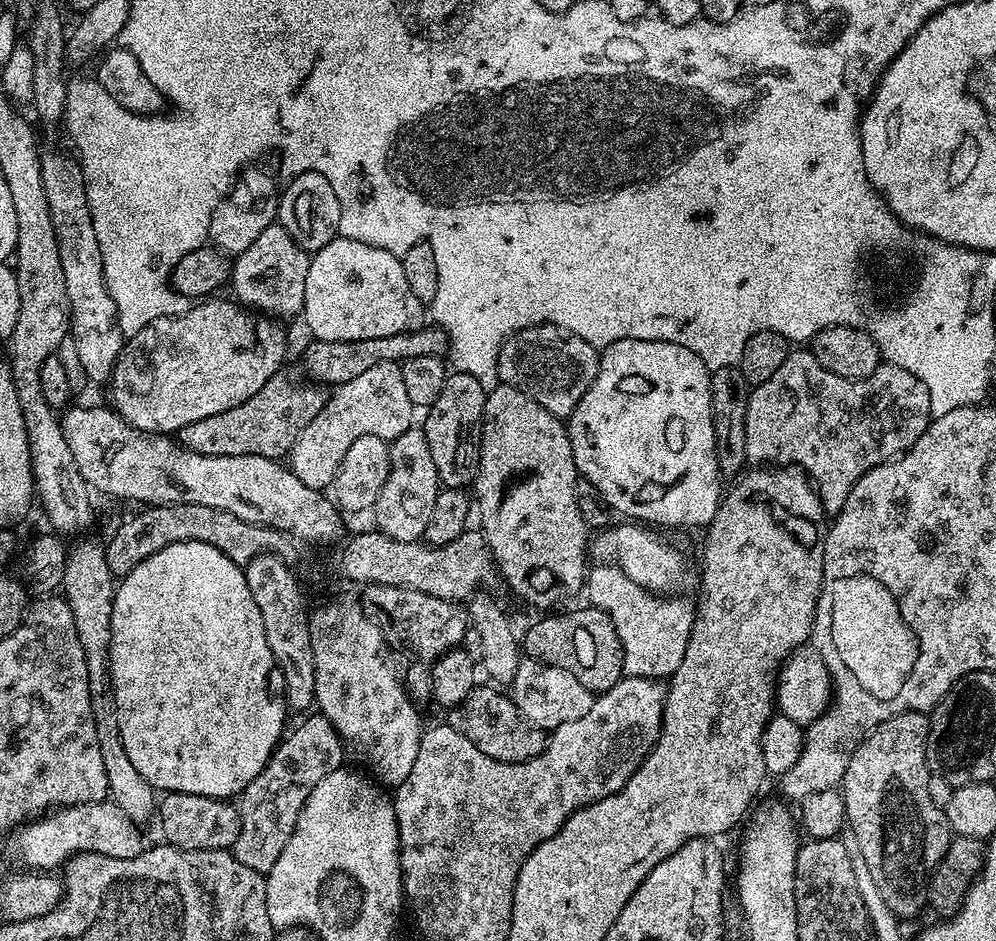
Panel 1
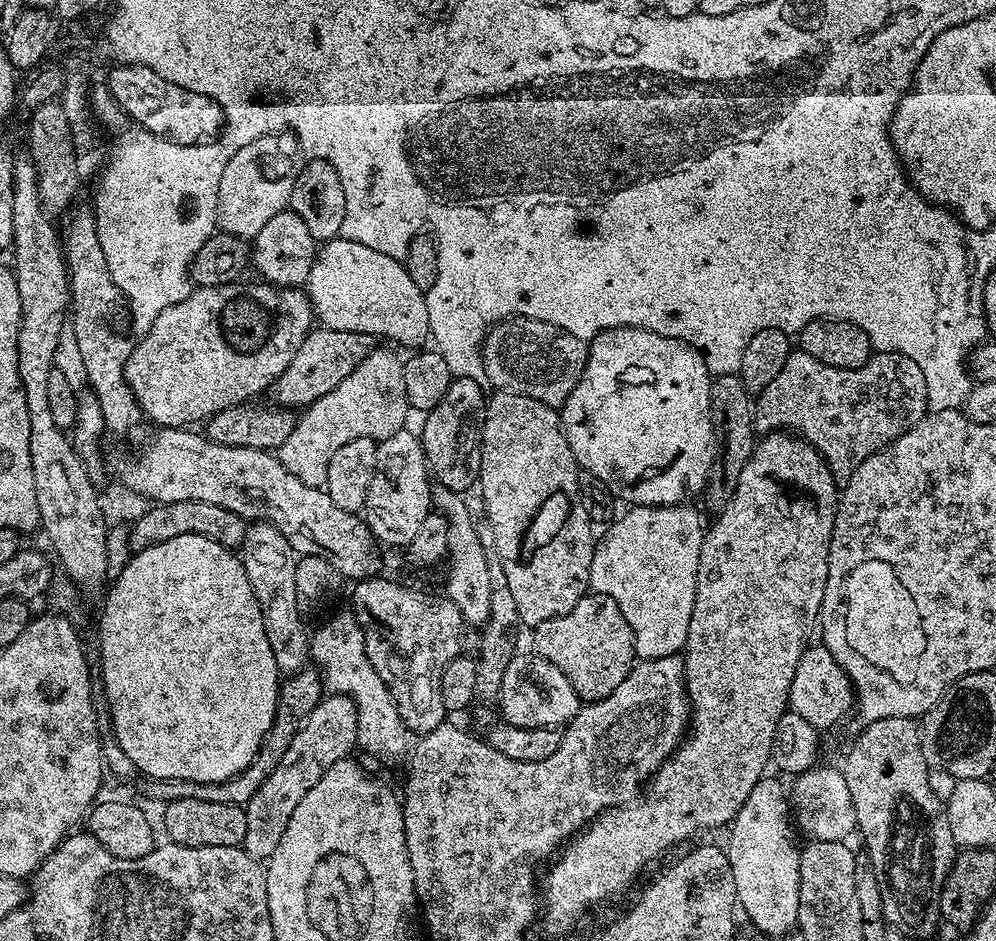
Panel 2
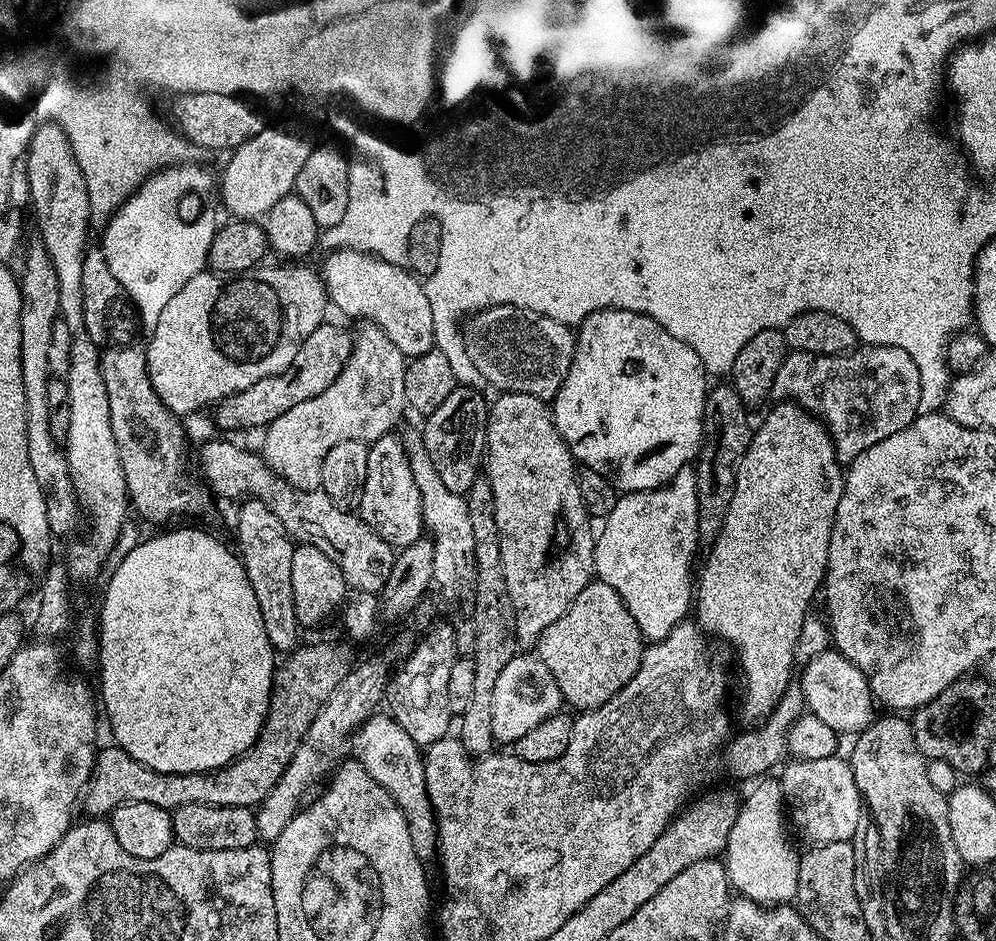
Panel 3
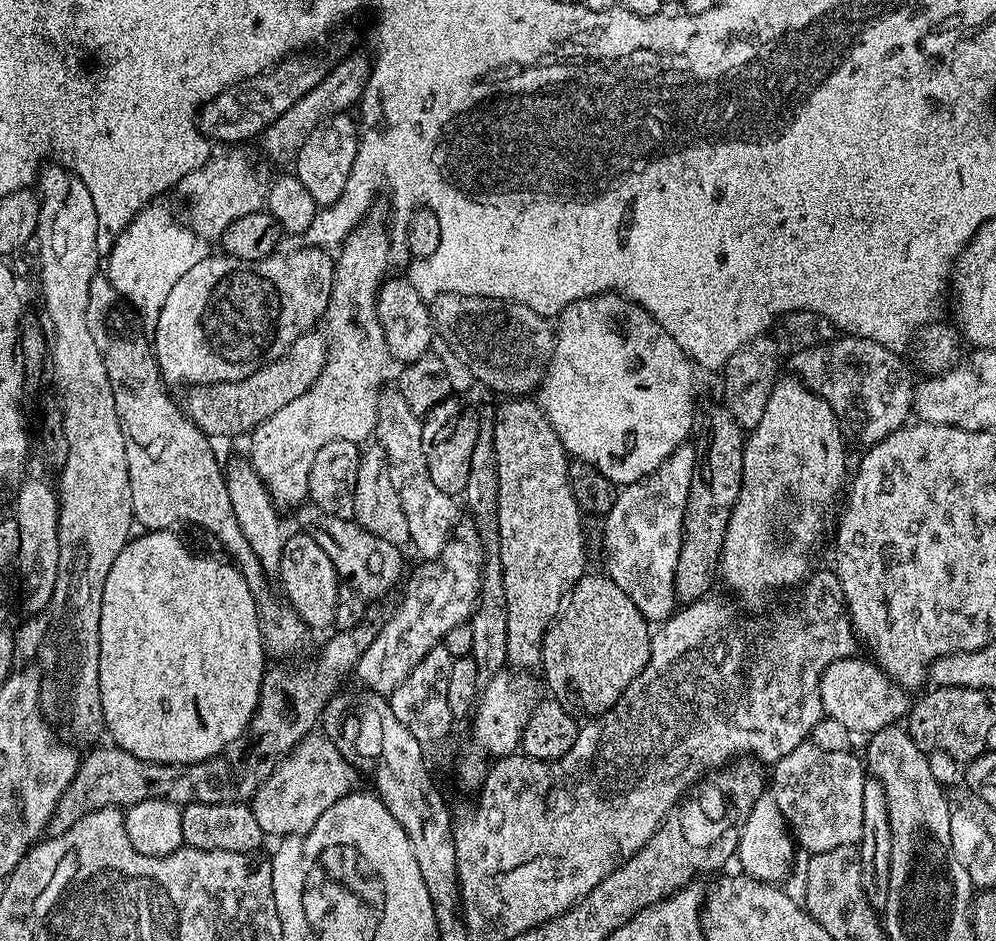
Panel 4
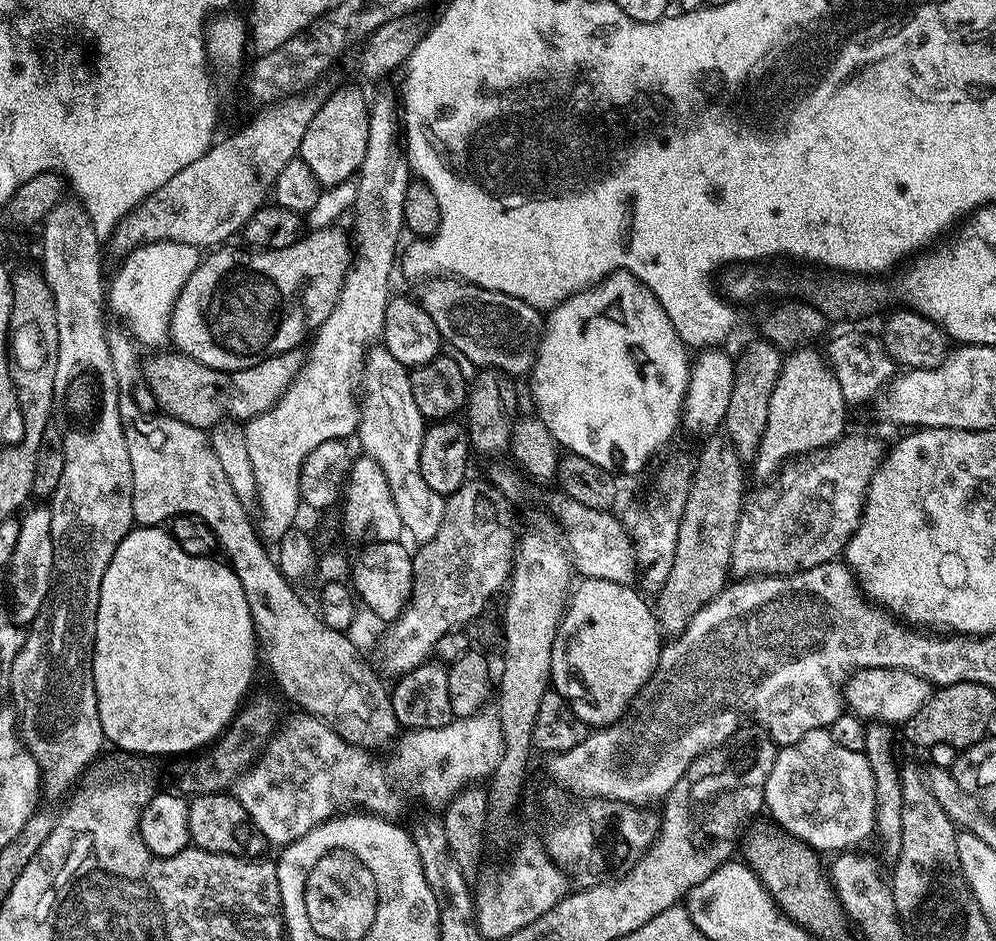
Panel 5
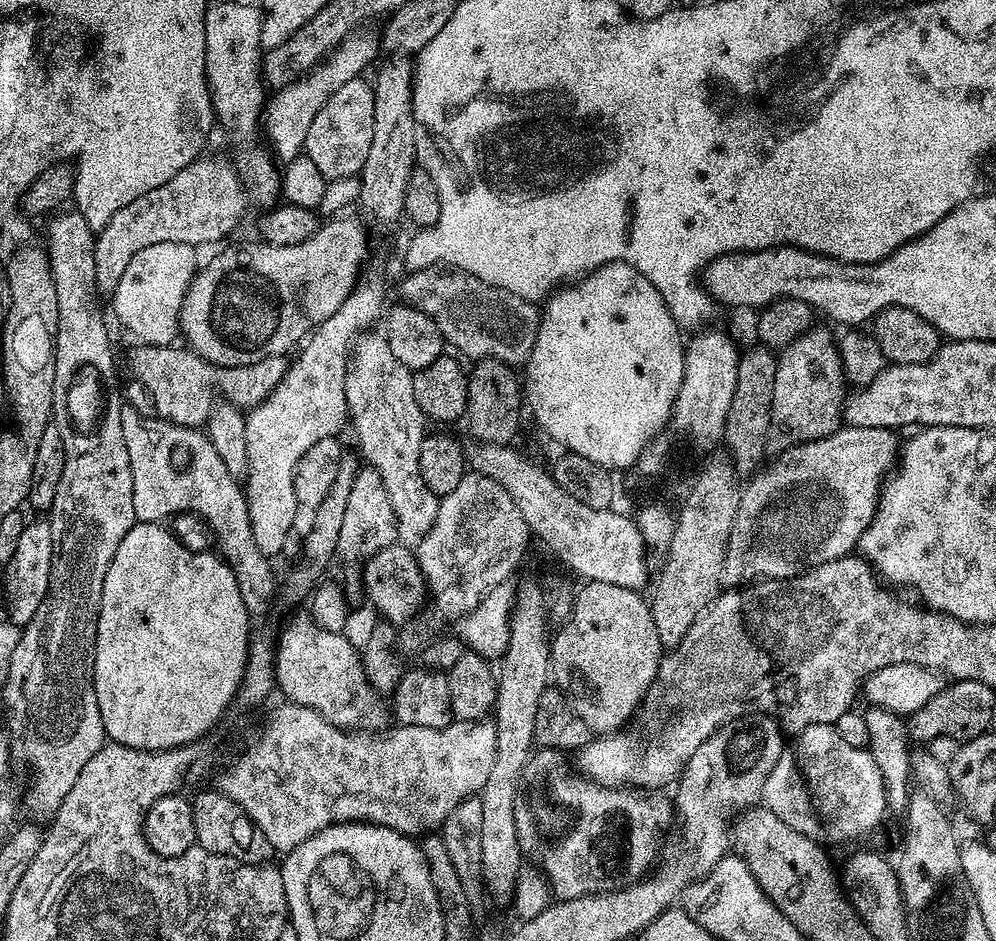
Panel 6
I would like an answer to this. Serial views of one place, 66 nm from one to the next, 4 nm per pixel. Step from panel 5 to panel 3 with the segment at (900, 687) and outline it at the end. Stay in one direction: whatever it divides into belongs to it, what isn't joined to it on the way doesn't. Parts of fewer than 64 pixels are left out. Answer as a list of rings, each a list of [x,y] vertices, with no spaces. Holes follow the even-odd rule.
[[[835,650],[822,651],[805,664],[808,665],[805,666],[804,673],[801,676],[799,673],[798,676],[798,688],[804,693],[807,711],[822,718],[822,722],[826,722],[826,726],[830,726],[830,730],[837,734],[863,732],[872,723],[877,715],[876,708],[878,709],[864,671]]]

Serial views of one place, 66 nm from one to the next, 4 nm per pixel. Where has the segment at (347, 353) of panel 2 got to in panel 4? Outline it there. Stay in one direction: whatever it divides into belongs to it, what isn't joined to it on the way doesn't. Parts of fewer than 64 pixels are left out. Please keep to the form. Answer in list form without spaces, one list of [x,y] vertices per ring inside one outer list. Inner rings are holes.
[[[323,331],[303,332],[292,343],[285,356],[272,360],[238,382],[191,385],[185,391],[188,393],[185,394],[184,400],[182,399],[183,410],[198,426],[198,430],[205,432],[209,438],[247,437],[262,422],[266,422],[266,418],[278,414],[282,406],[294,402],[294,398],[306,394],[306,390],[310,390],[310,386],[318,382],[328,361],[329,347],[329,337]]]

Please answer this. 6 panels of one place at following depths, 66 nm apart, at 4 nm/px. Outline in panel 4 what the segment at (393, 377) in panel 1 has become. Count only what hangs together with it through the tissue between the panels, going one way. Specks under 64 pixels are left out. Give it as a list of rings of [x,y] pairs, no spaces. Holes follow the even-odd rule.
[[[364,218],[353,227],[339,249],[340,256],[335,257],[330,315],[326,320],[330,347],[322,374],[306,394],[282,406],[278,414],[266,418],[250,433],[252,469],[260,475],[277,505],[300,506],[308,500],[310,466],[314,466],[314,458],[326,442],[345,440],[360,444],[375,433],[380,420],[380,387],[390,365],[376,301],[380,298],[380,285],[389,275],[388,251],[393,248],[387,223]]]

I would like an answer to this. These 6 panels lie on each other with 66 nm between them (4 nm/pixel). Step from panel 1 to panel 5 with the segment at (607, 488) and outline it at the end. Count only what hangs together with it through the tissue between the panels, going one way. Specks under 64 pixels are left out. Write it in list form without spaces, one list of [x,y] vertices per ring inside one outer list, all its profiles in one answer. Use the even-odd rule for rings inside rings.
[[[611,272],[609,276],[598,281],[590,288],[583,288],[578,294],[566,298],[557,308],[547,313],[546,323],[542,328],[540,349],[536,352],[536,362],[530,373],[532,380],[532,400],[536,403],[535,415],[544,423],[546,430],[556,440],[557,445],[565,453],[582,458],[590,458],[598,466],[602,466],[607,472],[621,474],[620,472],[640,472],[648,464],[648,459],[671,438],[682,424],[684,399],[688,389],[690,375],[689,349],[680,340],[678,330],[674,330],[674,322],[666,318],[666,310],[654,298],[654,294],[641,280],[634,278],[628,272]]]

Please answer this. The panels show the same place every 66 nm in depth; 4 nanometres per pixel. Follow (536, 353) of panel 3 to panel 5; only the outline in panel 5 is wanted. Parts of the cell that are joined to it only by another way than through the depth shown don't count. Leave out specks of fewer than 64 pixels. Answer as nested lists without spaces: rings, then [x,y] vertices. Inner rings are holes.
[[[432,278],[427,281],[426,287],[428,289],[422,297],[426,314],[430,314],[434,326],[438,326],[441,341],[447,347],[449,344],[453,353],[459,354],[465,361],[468,359],[470,363],[477,364],[475,367],[480,370],[502,372],[513,378],[527,377],[531,373],[542,337],[542,316],[537,309],[510,294],[486,290],[476,284],[465,284],[463,280],[455,278]]]

